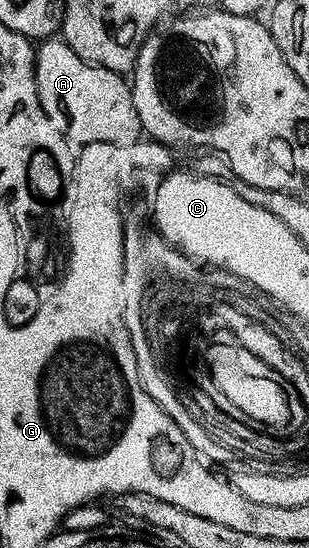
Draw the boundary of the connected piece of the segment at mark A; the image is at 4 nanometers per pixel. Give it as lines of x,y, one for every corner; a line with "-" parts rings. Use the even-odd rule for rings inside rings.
48,38
35,48
35,81
37,94
41,98
41,106
57,126
57,130
72,146
103,142
115,144
132,144
144,135
141,118
137,114
137,106
133,106
133,94
130,83
120,73
105,70
77,58
73,50
61,38

